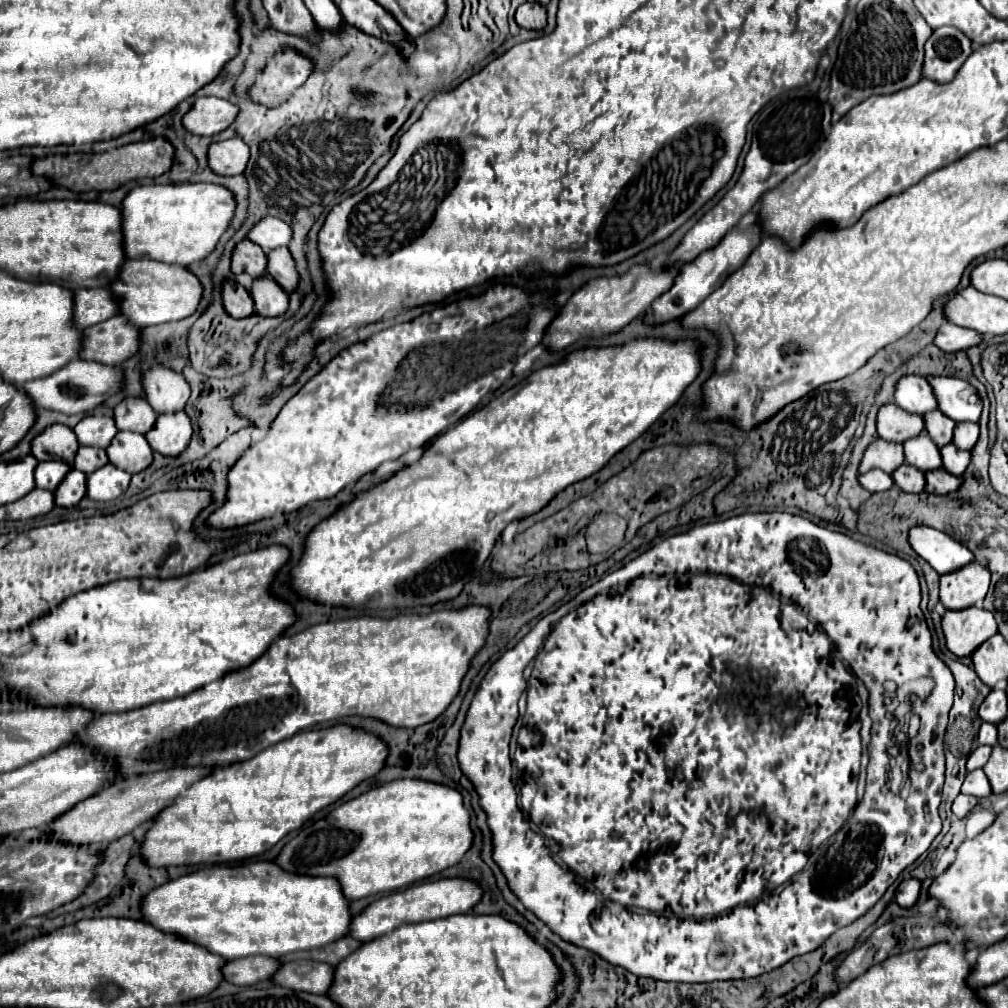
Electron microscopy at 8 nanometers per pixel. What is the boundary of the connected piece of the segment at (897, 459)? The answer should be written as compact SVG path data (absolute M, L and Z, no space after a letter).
M878 437L866 447L858 471L864 473L864 471L878 467L886 473L892 473L896 467L900 467L900 463L904 463L902 443L888 443L888 441Z

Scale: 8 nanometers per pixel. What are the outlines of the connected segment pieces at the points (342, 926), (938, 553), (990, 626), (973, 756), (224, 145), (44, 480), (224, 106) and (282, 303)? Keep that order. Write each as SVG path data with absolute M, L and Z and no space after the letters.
M254 861L238 867L212 865L188 873L176 881L152 889L142 901L140 911L144 919L164 933L178 935L180 939L194 941L214 955L228 959L240 959L250 955L280 957L292 951L306 951L324 947L346 935L350 925L348 901L340 891L340 885L332 877L308 877L288 875L272 861Z
M916 525L910 529L910 545L912 549L928 561L940 575L952 573L964 567L968 561L974 561L972 551L968 551L962 543L952 539L938 529Z
M982 607L946 611L942 615L942 631L948 649L958 657L972 655L988 637L996 635L996 619Z
M988 745L976 747L976 749L970 753L970 757L968 757L966 769L968 769L968 771L974 771L974 769L978 769L978 767L984 767L986 761L988 761L988 757L990 757L990 753L992 753L992 747L988 747Z
M226 139L208 147L208 165L218 175L240 175L248 161L248 145L240 139Z
M56 461L38 463L38 467L34 471L36 487L44 487L44 489L54 491L68 471L70 471L70 465L66 465L66 463L56 463Z
M198 97L194 107L182 117L182 125L194 135L216 135L232 125L236 105L218 97Z
M270 275L252 281L250 297L254 301L254 311L262 317L276 317L288 309L288 293Z

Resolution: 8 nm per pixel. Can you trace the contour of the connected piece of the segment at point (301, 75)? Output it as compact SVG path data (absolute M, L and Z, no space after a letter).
M284 49L282 57L272 57L262 75L250 85L248 95L254 103L260 103L268 109L280 107L286 103L298 87L306 83L306 79L314 71L314 61L300 55L296 49Z

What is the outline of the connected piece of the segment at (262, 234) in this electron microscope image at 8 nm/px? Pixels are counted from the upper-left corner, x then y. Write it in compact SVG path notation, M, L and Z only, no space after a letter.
M262 217L248 233L248 239L258 243L264 251L270 251L276 247L288 247L290 237L292 237L290 225L274 217Z

